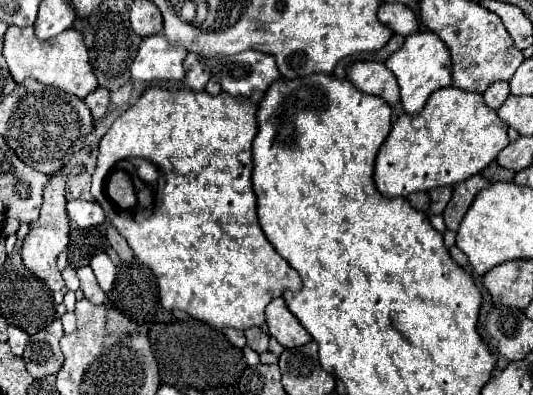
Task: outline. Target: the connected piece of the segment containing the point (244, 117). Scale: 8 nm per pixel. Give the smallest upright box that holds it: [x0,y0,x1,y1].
[91,87,301,329]

